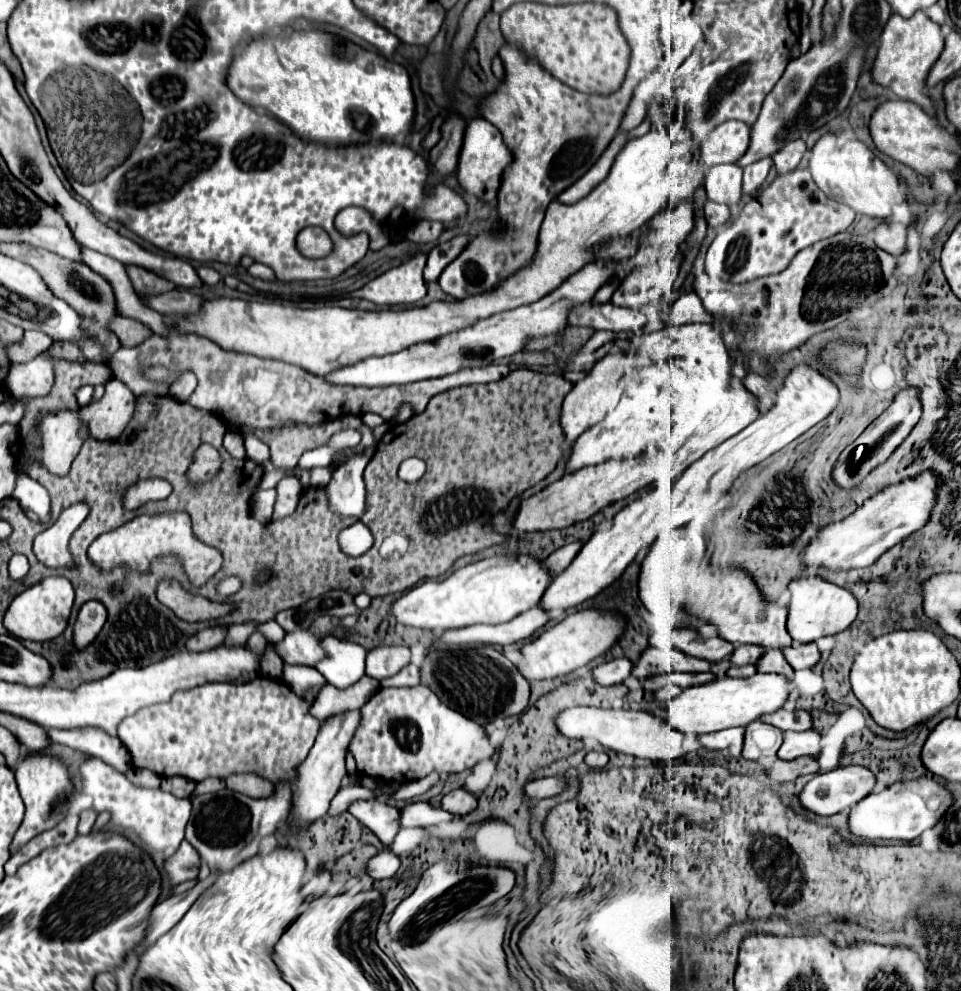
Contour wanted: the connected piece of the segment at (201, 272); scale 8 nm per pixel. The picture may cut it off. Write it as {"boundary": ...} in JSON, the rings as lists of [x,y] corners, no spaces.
{"boundary":[[[200,266],[198,268],[198,276],[204,284],[216,284],[220,280],[220,274],[214,270],[214,268],[208,268],[208,266]]]}

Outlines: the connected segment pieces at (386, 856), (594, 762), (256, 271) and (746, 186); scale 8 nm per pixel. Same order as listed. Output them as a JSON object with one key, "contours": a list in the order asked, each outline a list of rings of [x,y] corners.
{"contours":[[[[380,850],[370,862],[368,862],[368,874],[376,880],[380,878],[392,878],[400,868],[400,858],[392,850]]],[[[590,750],[590,752],[586,752],[584,762],[590,768],[604,768],[608,764],[608,754],[604,750]]],[[[254,262],[254,264],[248,268],[248,272],[250,272],[252,276],[256,276],[256,278],[262,278],[262,280],[274,280],[274,272],[272,272],[268,266],[258,264],[258,262]]],[[[762,158],[760,162],[752,162],[752,164],[748,164],[748,166],[744,168],[742,192],[744,192],[746,196],[754,194],[754,192],[756,192],[756,190],[762,186],[764,178],[768,176],[770,166],[772,166],[772,158]]]]}

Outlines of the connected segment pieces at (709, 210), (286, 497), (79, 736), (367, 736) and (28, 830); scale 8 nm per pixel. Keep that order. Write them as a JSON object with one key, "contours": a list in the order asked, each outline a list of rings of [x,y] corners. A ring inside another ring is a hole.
{"contours":[[[[706,200],[706,204],[704,204],[704,216],[706,216],[708,226],[714,228],[714,226],[718,226],[718,224],[722,224],[722,222],[726,222],[730,218],[730,210],[724,204]]],[[[292,476],[282,478],[280,484],[276,486],[276,508],[274,508],[272,520],[280,520],[280,518],[286,518],[288,514],[292,514],[298,506],[300,492],[302,492],[302,486],[296,478],[292,478]]],[[[78,728],[78,730],[48,730],[50,740],[58,744],[66,744],[74,750],[80,750],[90,756],[98,756],[110,766],[116,766],[118,770],[130,768],[130,754],[124,748],[124,744],[116,738],[104,732],[102,728]]],[[[414,686],[414,688],[380,688],[364,706],[362,706],[362,722],[356,730],[350,752],[356,758],[358,772],[364,776],[374,776],[380,782],[410,782],[416,778],[424,778],[430,772],[440,772],[442,776],[450,772],[462,772],[466,768],[476,766],[480,760],[492,758],[494,748],[488,742],[488,736],[484,734],[484,728],[472,722],[470,718],[464,718],[460,712],[444,706],[432,690],[426,686]]],[[[38,754],[38,756],[24,758],[20,766],[16,768],[16,782],[18,782],[20,796],[26,804],[26,814],[24,814],[20,828],[14,834],[14,840],[10,844],[10,854],[16,854],[16,850],[20,850],[26,842],[30,842],[36,834],[56,826],[66,812],[68,794],[72,792],[72,784],[70,784],[66,766],[58,758],[52,758],[52,756]]]]}

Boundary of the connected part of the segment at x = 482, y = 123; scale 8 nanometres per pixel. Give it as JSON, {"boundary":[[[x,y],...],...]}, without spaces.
{"boundary":[[[474,118],[466,126],[464,144],[462,144],[462,152],[460,152],[460,164],[458,164],[458,180],[460,180],[462,188],[466,188],[468,192],[476,194],[478,198],[482,198],[486,202],[492,202],[498,194],[502,174],[510,166],[512,160],[514,160],[512,152],[508,150],[500,130],[496,126],[492,126],[492,122],[486,122],[484,118]]]}

